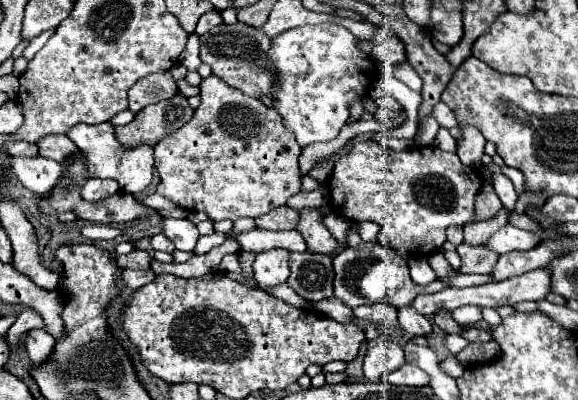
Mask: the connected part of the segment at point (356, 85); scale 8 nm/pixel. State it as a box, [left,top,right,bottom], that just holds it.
[267,23,377,147]

